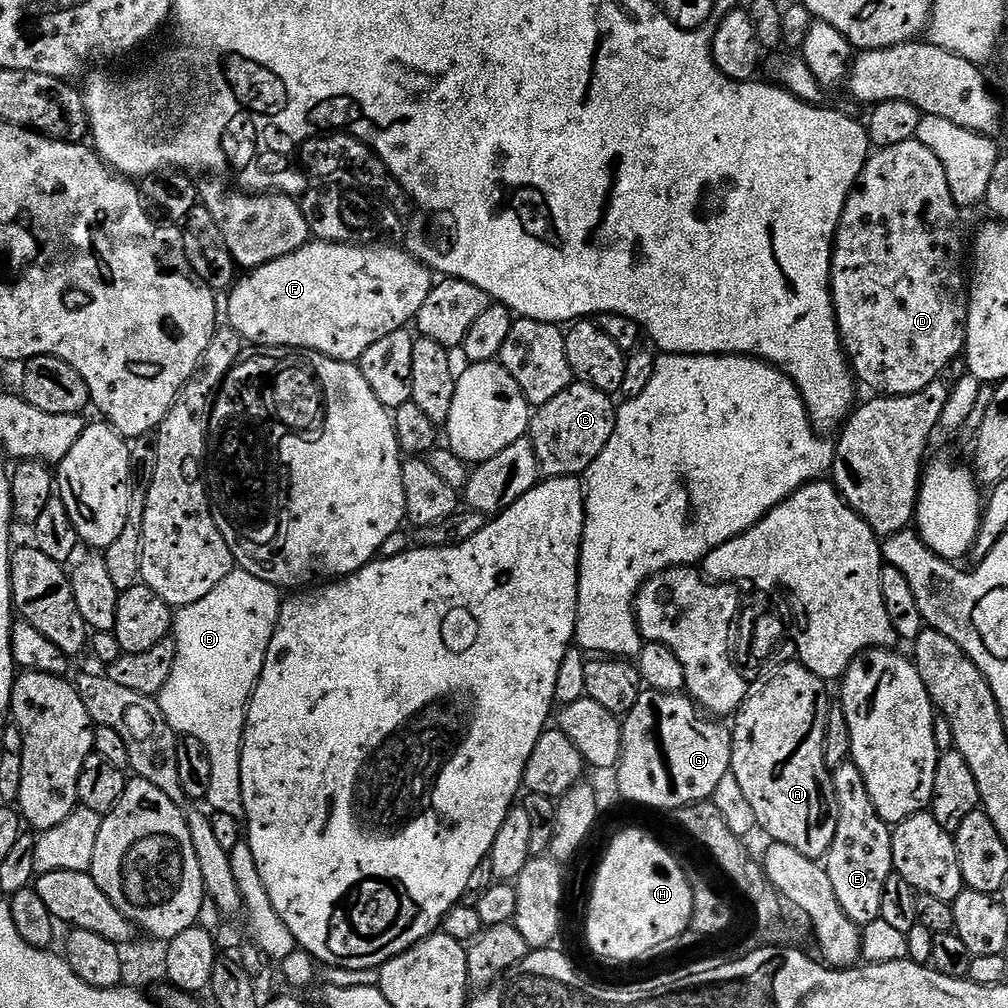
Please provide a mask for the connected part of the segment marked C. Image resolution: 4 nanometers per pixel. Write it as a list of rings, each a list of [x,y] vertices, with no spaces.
[[[573,382],[542,408],[544,428],[552,439],[552,452],[561,469],[572,474],[584,474],[602,454],[606,442],[610,442],[616,428],[617,405],[603,388],[591,382]]]

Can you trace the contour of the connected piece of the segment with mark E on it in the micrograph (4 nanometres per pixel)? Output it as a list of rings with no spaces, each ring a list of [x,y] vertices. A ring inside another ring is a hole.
[[[847,760],[837,765],[833,780],[837,794],[838,826],[832,849],[826,857],[828,877],[839,905],[856,925],[863,926],[880,919],[886,878],[894,872],[894,836],[889,825],[877,813],[855,763]]]

